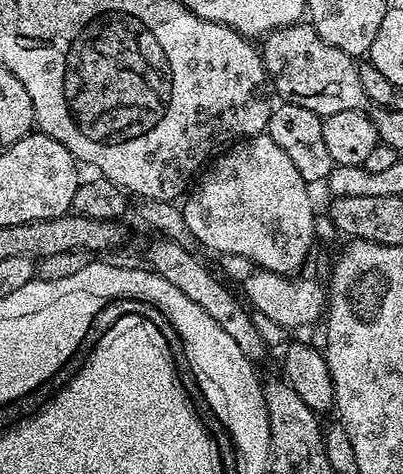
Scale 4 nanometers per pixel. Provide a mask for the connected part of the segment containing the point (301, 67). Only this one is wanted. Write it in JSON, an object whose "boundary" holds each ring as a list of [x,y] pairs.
{"boundary":[[[293,24],[270,31],[262,42],[262,57],[271,89],[273,86],[283,101],[298,104],[298,108],[310,108],[310,112],[321,116],[369,109],[362,80],[358,80],[357,59],[342,52],[342,48],[334,48],[334,44],[326,44],[310,24]]]}

